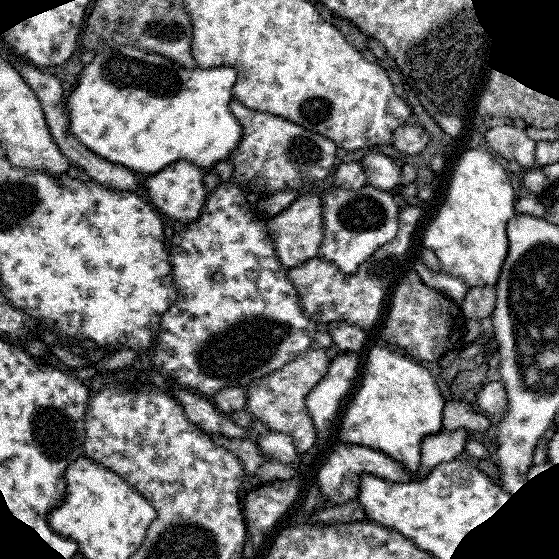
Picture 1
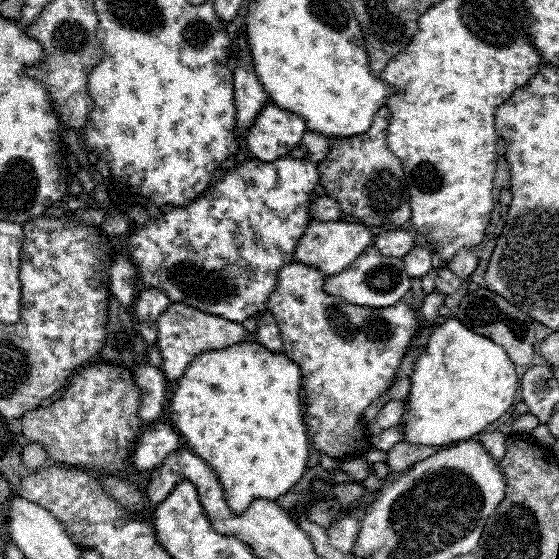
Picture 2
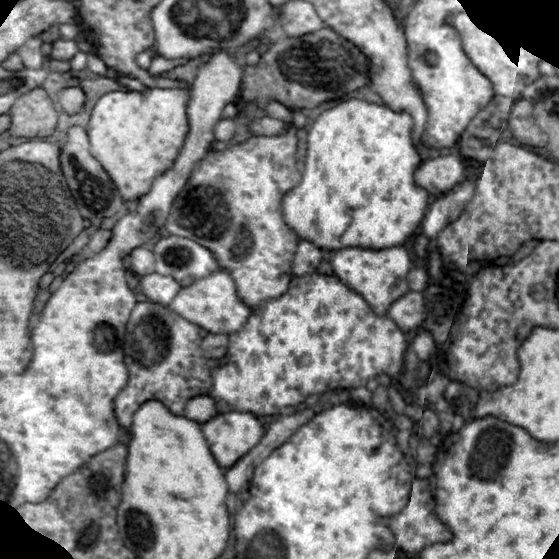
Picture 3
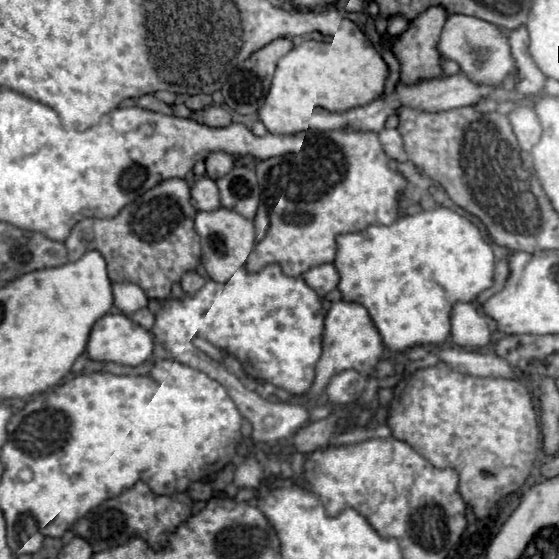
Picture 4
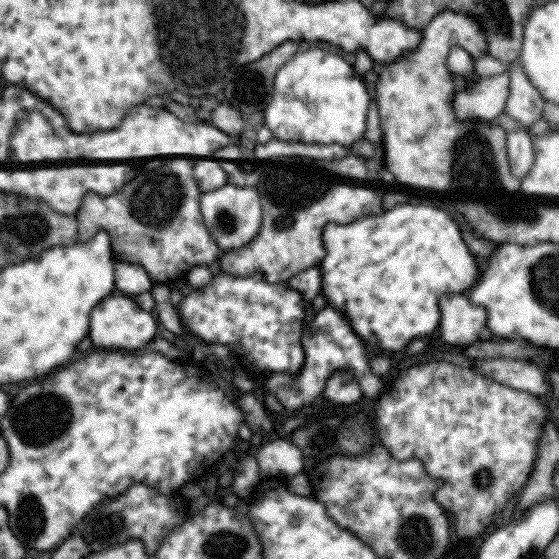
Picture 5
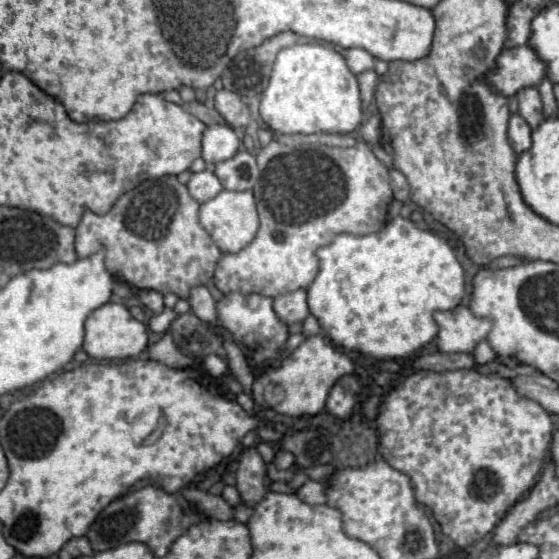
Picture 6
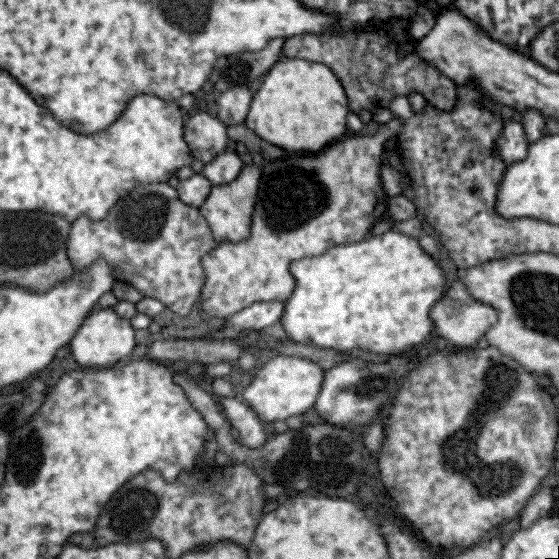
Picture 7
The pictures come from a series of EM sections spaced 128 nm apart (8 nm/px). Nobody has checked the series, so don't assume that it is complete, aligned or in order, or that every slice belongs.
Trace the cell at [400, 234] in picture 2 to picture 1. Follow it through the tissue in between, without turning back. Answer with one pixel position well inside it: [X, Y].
[351, 176]

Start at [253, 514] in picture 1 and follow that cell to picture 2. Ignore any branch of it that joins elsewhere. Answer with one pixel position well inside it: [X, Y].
[95, 426]

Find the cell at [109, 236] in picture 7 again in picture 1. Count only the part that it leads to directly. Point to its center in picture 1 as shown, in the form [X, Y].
[278, 154]

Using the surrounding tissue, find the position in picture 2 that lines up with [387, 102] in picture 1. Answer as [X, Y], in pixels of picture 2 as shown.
[478, 225]

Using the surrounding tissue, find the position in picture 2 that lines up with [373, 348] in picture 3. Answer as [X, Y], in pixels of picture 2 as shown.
[170, 259]

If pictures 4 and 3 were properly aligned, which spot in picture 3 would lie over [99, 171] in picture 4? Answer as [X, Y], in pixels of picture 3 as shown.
[80, 365]

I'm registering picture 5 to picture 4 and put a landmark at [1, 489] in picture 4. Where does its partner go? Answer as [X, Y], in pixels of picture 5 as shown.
[9, 471]

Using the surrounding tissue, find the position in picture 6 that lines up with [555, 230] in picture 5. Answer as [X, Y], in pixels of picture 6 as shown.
[554, 252]

